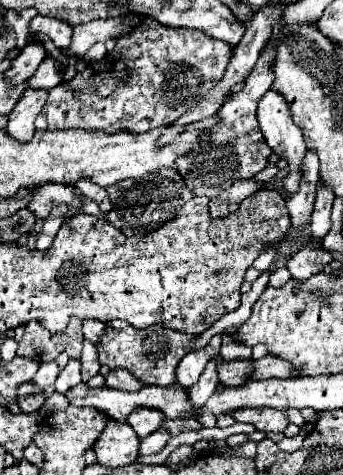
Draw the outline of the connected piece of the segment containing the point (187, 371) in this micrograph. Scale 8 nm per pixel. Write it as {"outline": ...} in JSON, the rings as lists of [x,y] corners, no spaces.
{"outline":[[[213,336],[205,348],[199,348],[199,350],[185,354],[177,366],[177,382],[181,386],[187,386],[187,388],[193,386],[199,380],[199,374],[203,372],[207,358],[211,358],[211,354],[217,354],[219,346],[221,346],[221,336]]]}

